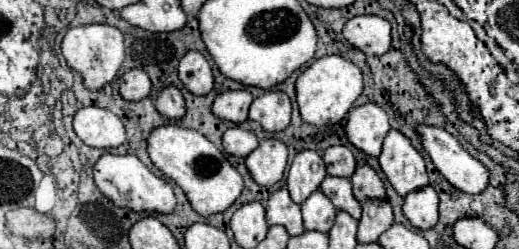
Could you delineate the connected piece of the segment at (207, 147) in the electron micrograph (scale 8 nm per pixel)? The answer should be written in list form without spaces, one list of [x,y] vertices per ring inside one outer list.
[[[176,124],[158,126],[148,136],[148,156],[156,168],[160,168],[168,178],[172,178],[186,194],[188,202],[200,216],[210,216],[230,208],[240,192],[244,190],[244,180],[238,170],[224,158],[224,154],[194,128],[182,128]]]

